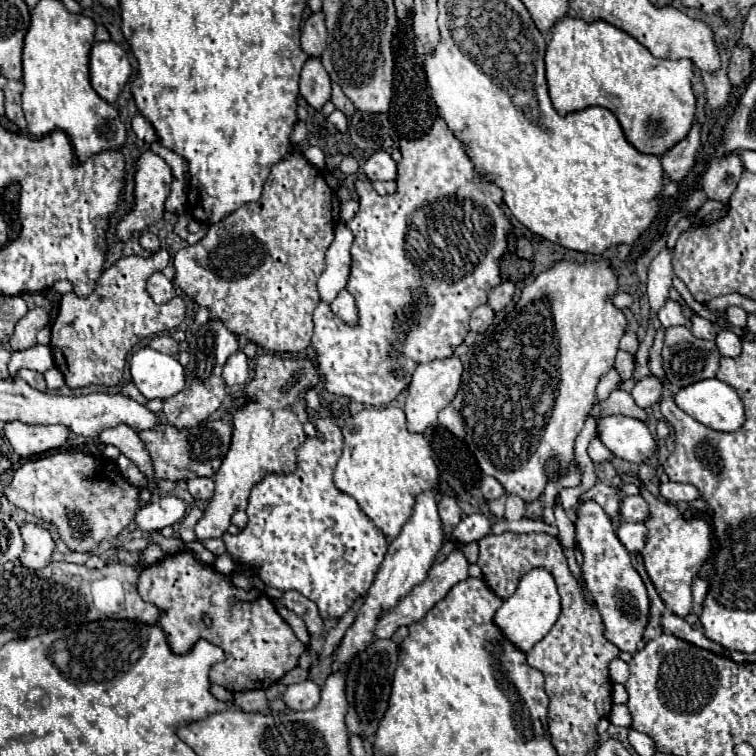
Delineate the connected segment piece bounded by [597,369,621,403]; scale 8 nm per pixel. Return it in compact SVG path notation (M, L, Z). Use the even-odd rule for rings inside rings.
M611 369L611 371L599 381L599 385L597 385L597 401L599 401L599 403L605 401L605 399L609 397L609 393L619 387L619 383L621 383L621 377L617 375L615 369Z

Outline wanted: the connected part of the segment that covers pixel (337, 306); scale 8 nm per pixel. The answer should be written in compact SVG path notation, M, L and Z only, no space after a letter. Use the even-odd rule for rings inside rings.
M343 289L337 299L331 303L331 309L337 317L341 317L343 321L347 321L349 325L353 325L357 321L357 309L355 309L355 301L353 301L353 295Z

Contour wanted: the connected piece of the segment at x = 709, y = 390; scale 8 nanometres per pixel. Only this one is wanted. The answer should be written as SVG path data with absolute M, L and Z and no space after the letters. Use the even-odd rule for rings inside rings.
M707 379L707 381L697 381L695 385L687 385L687 389L679 389L675 401L685 413L689 413L693 419L715 431L737 431L745 421L741 399L727 383L719 379Z

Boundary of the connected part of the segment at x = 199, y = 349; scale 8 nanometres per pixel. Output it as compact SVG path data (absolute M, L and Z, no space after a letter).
M207 321L205 325L199 327L195 333L195 339L189 345L189 355L191 361L185 365L185 389L179 391L177 395L169 397L163 401L163 415L173 427L193 427L205 421L211 413L215 413L225 397L225 383L221 379L221 369L227 361L229 355L233 355L239 349L237 337L229 333L221 321Z

